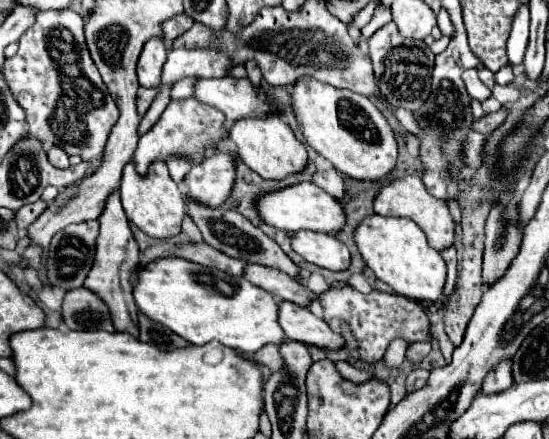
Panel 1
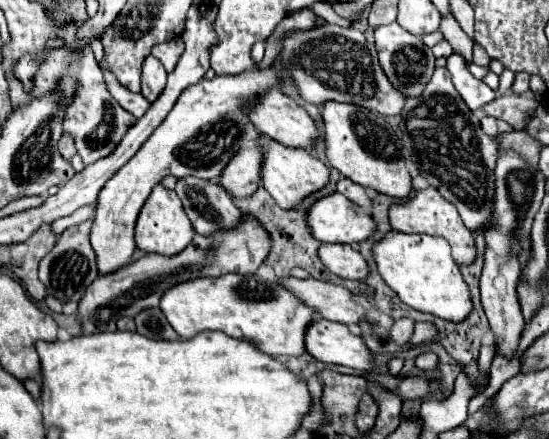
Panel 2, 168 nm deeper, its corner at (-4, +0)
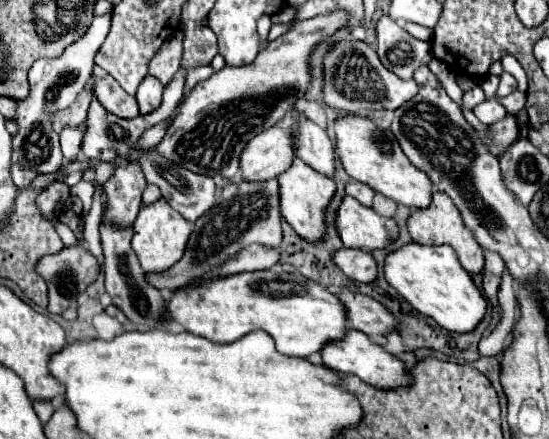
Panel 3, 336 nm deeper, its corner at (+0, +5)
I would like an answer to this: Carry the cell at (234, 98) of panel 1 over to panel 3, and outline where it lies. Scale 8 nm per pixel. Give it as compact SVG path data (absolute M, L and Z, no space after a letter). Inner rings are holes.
M297 115L297 157L305 161L309 167L319 171L321 175L333 177L335 175L335 163L337 163L337 151L327 133L315 125L313 121Z

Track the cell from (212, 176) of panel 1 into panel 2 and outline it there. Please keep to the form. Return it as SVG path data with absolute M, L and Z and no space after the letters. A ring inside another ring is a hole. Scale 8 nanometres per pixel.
M257 146L239 150L221 172L217 184L233 198L247 198L261 184L259 166L261 166L261 152Z

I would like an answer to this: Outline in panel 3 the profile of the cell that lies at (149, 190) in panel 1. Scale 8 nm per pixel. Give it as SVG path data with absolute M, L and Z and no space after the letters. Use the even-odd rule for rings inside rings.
M165 199L143 207L133 223L133 251L143 267L145 273L163 273L167 269L171 269L181 255L185 253L187 247L187 239L191 235L193 225L185 219L181 219L181 215L177 215L177 211L173 211Z

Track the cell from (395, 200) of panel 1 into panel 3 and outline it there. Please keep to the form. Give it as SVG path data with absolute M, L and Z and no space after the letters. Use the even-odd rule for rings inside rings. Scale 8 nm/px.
M435 193L433 195L433 207L427 207L427 211L413 211L407 225L409 225L409 233L411 233L415 243L419 243L419 245L451 245L457 251L459 261L467 273L471 273L471 275L483 273L483 267L485 267L483 249L477 243L475 235L465 227L461 213L449 195Z

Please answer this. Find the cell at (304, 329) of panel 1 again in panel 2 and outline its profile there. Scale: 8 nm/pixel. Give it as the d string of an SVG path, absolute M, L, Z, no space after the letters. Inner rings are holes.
M313 320L305 330L307 352L325 362L341 364L355 370L369 370L373 356L357 334L351 334L347 326L331 320Z

